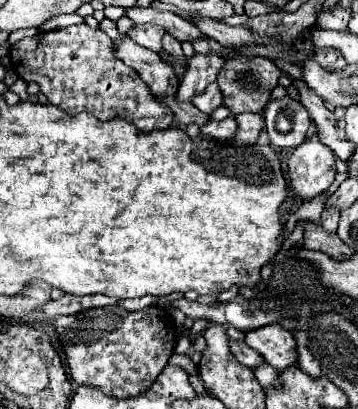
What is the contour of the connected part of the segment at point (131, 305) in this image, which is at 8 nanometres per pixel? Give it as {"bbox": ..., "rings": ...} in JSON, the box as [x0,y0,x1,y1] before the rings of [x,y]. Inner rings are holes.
{"bbox":[119,295,158,311],"rings":[[[145,295],[134,299],[124,299],[119,302],[119,306],[123,307],[127,311],[139,311],[145,307],[156,305],[158,297]]]}

